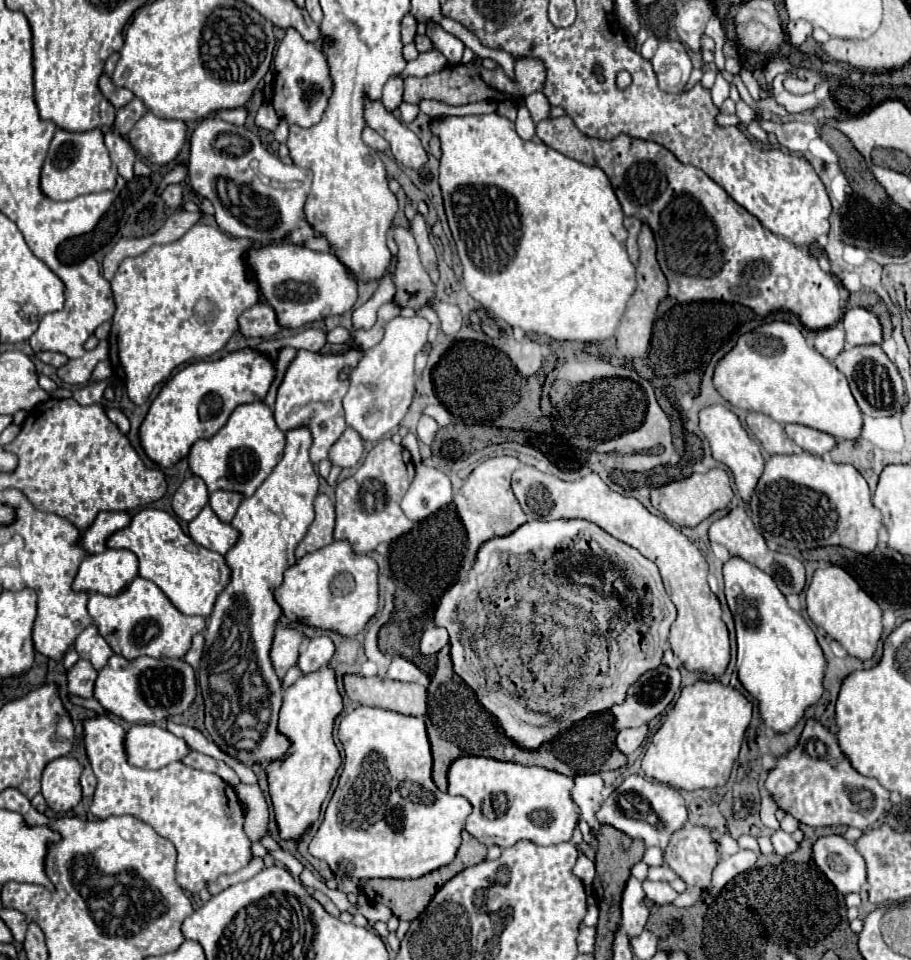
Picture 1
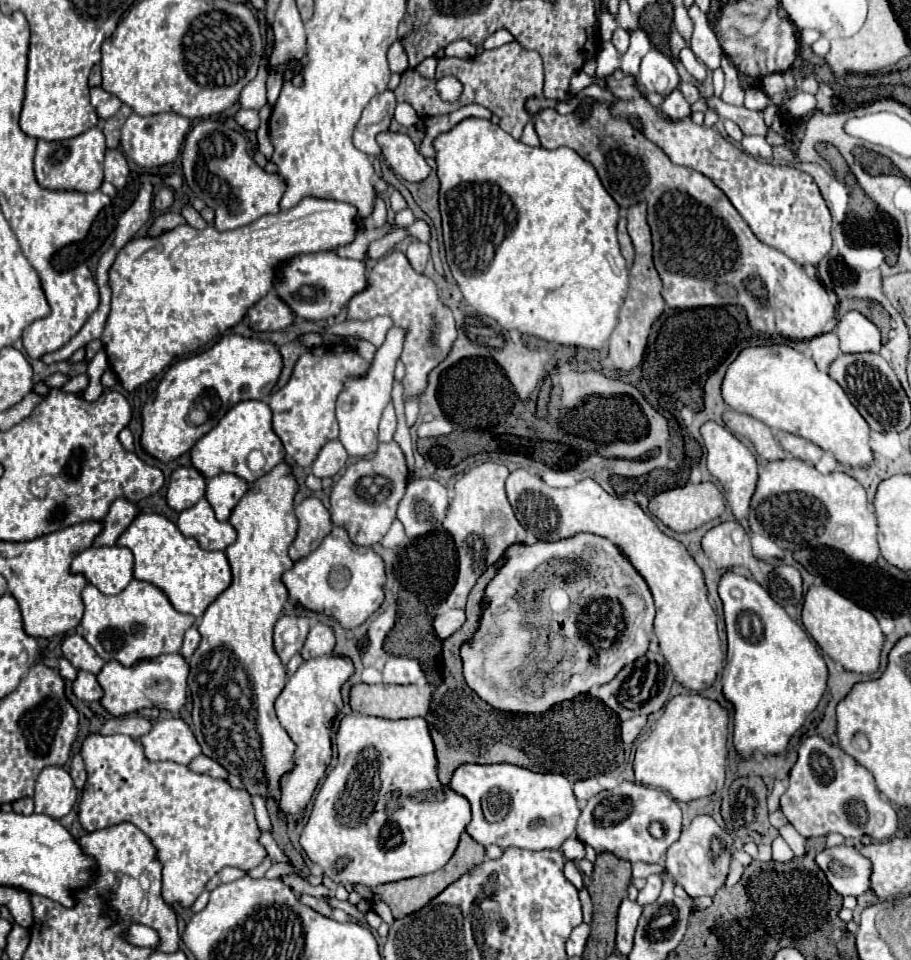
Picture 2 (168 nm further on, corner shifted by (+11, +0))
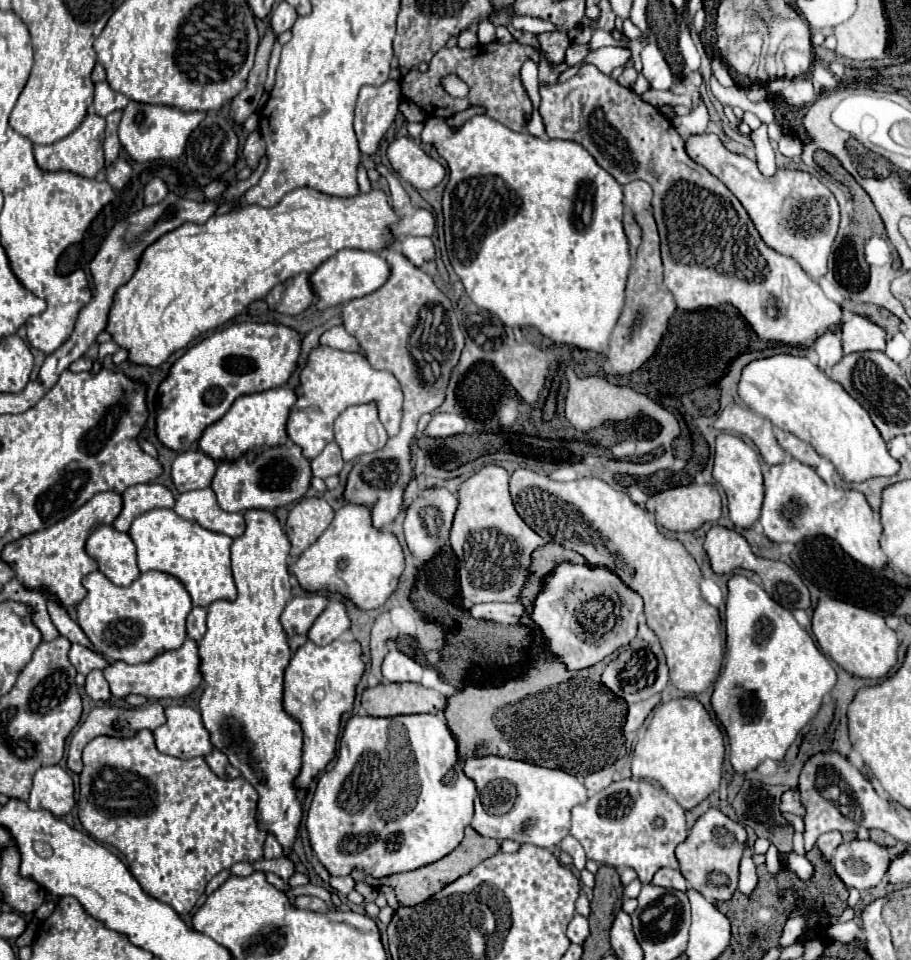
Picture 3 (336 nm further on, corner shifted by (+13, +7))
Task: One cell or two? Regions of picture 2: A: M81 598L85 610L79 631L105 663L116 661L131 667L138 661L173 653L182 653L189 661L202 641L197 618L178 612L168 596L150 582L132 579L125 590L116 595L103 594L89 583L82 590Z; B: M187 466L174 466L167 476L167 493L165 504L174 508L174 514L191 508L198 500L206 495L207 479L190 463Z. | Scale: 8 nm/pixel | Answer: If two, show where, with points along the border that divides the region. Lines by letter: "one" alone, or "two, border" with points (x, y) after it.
A: two, border (196, 623), (183, 634), (181, 652)
B: one

